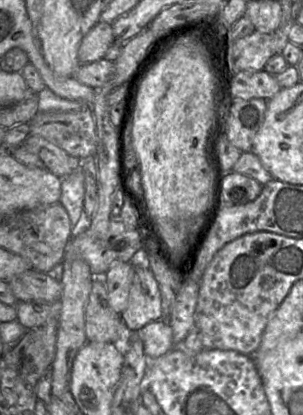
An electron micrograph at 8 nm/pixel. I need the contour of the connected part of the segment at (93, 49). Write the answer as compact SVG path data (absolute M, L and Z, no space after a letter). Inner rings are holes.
M98 22L81 41L78 58L81 64L98 61L106 55L115 43L112 24Z

